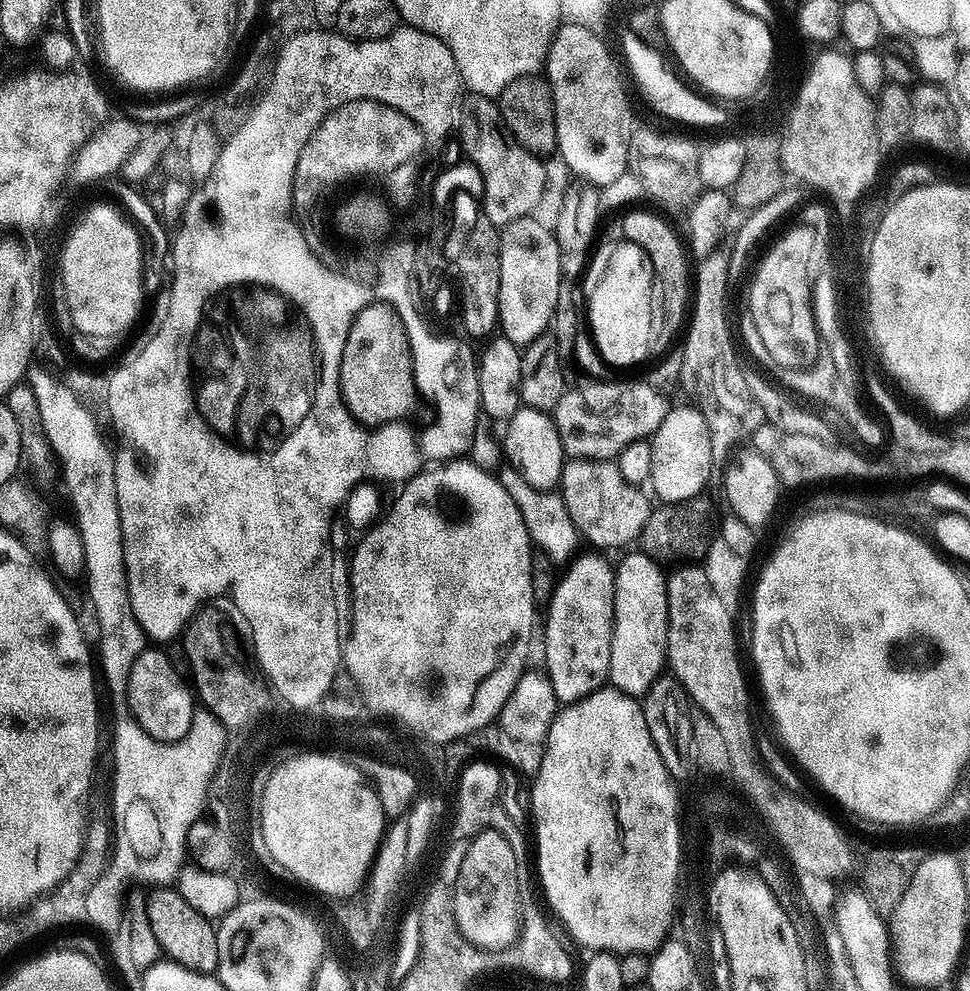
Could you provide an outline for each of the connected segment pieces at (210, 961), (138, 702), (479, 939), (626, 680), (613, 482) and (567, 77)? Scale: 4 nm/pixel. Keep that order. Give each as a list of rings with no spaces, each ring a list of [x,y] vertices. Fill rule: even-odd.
[[[160,886],[153,891],[148,899],[148,914],[150,929],[156,939],[155,947],[161,948],[163,955],[195,972],[215,973],[218,966],[218,942],[213,921],[208,920],[182,894],[176,892],[175,887]]]
[[[148,646],[134,662],[128,679],[128,708],[132,717],[150,738],[163,744],[178,742],[192,729],[192,719],[198,710],[189,681],[180,677],[181,669],[172,663],[167,651]]]
[[[487,828],[470,842],[461,873],[458,874],[454,912],[462,933],[476,948],[502,951],[515,945],[522,929],[520,880],[514,850],[500,832]]]
[[[635,550],[614,564],[614,622],[608,678],[611,687],[637,698],[643,698],[647,694],[650,686],[660,679],[666,668],[665,644],[668,632],[666,574],[658,565],[660,564],[653,557],[641,550]]]
[[[569,459],[560,474],[558,491],[566,504],[566,510],[574,522],[577,533],[583,539],[585,536],[596,547],[593,548],[596,550],[620,548],[623,544],[628,544],[634,538],[639,537],[644,528],[645,517],[650,511],[650,504],[644,501],[644,496],[640,493],[641,489],[625,482],[612,460]]]
[[[581,27],[556,30],[548,45],[548,55],[542,65],[543,75],[548,75],[547,91],[552,102],[552,119],[556,122],[556,152],[576,176],[581,176],[588,186],[612,186],[628,166],[626,127],[624,128],[624,100],[620,88],[612,77],[608,65],[608,48],[599,35]]]

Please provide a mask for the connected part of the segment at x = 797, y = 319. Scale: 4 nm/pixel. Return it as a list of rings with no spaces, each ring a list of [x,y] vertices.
[[[808,231],[784,235],[784,241],[773,239],[756,264],[752,285],[748,288],[747,315],[754,318],[754,330],[762,338],[768,360],[777,368],[806,368],[821,355],[820,337],[812,316],[811,286],[802,277],[810,250]]]

